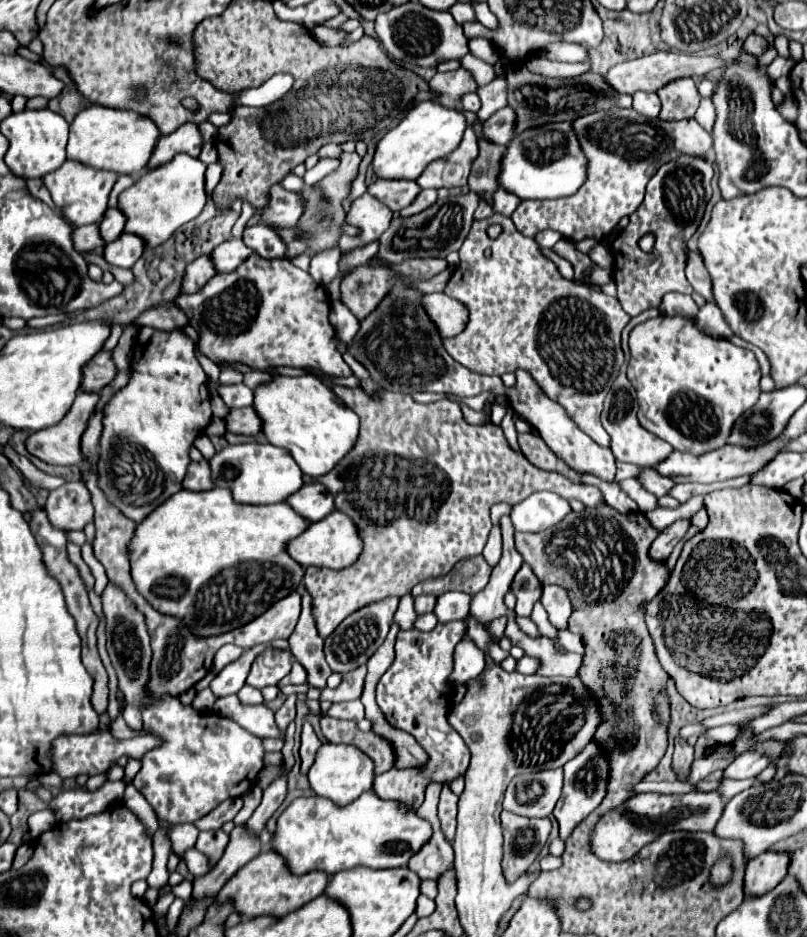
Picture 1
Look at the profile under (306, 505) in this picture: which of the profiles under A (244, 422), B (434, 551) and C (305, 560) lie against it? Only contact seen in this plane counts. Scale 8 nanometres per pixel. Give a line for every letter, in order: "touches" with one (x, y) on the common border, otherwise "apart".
A: apart
B: touches (326, 489)
C: touches (322, 518)

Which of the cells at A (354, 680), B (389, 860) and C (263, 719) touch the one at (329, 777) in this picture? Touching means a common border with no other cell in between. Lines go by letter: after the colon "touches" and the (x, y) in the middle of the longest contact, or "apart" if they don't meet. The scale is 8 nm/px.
A: apart
B: touches (336, 803)
C: apart

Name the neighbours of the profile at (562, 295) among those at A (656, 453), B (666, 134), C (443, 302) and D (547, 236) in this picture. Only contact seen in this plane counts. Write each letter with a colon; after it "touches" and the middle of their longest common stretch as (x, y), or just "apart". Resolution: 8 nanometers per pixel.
A: touches (603, 407)
B: touches (519, 231)
C: touches (466, 311)
D: touches (537, 243)

